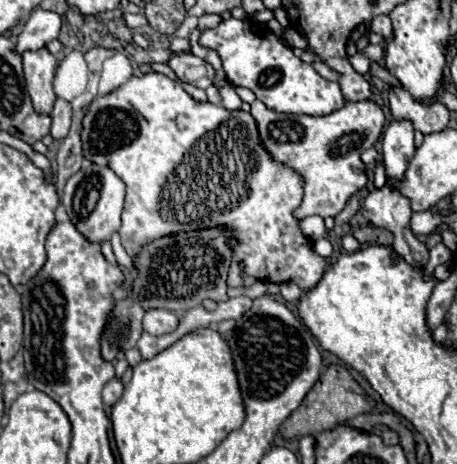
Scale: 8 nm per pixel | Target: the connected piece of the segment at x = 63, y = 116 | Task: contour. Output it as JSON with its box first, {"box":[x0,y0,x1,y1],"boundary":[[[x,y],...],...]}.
{"box":[50,101,72,141],"boundary":[[[56,101],[54,109],[52,109],[52,129],[50,129],[50,135],[56,139],[56,141],[62,141],[66,135],[68,135],[68,129],[70,129],[70,117],[72,117],[72,111],[70,111],[70,105],[66,101]]]}

